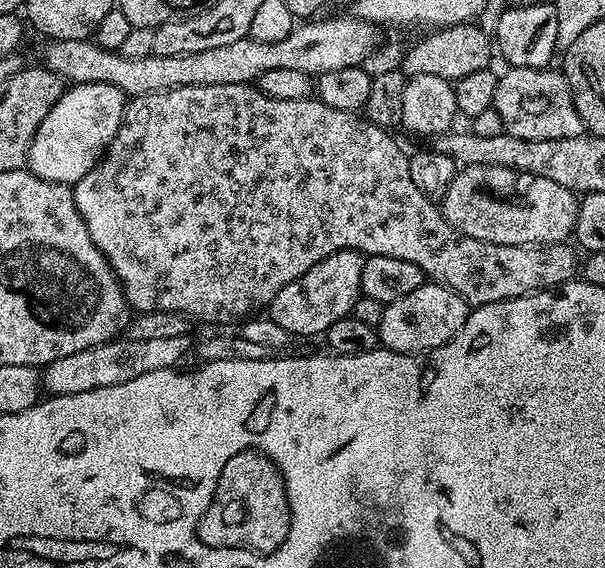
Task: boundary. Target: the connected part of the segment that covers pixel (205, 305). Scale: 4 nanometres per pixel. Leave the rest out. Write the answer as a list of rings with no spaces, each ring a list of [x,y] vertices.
[[[207,83],[206,85],[179,85],[173,89],[160,89],[159,91],[151,91],[150,93],[140,93],[137,97],[132,98],[126,104],[125,114],[121,120],[119,131],[115,135],[115,139],[105,151],[104,157],[98,161],[91,171],[87,171],[87,175],[83,175],[83,179],[79,179],[77,184],[72,186],[73,202],[79,211],[79,215],[83,219],[83,223],[87,227],[87,235],[91,235],[91,243],[95,243],[95,247],[103,256],[105,261],[117,277],[117,281],[121,285],[121,289],[125,293],[125,299],[129,302],[130,310],[137,313],[150,313],[151,311],[173,311],[175,313],[183,313],[190,319],[198,317],[201,321],[233,321],[248,318],[250,315],[256,314],[258,311],[264,310],[275,299],[275,295],[279,295],[279,291],[283,291],[283,287],[287,287],[287,283],[291,283],[295,279],[299,279],[299,275],[303,275],[307,271],[311,271],[311,267],[315,267],[315,263],[319,263],[323,259],[327,259],[331,255],[335,255],[341,249],[353,249],[362,255],[374,257],[375,255],[391,255],[391,259],[403,259],[407,263],[413,263],[415,267],[419,267],[425,273],[426,278],[434,285],[442,285],[448,289],[453,289],[461,298],[465,300],[466,305],[476,307],[486,305],[495,301],[510,301],[513,297],[525,297],[528,293],[536,293],[538,291],[548,291],[558,285],[562,285],[565,281],[572,281],[575,277],[575,270],[578,268],[579,261],[573,258],[573,253],[568,248],[568,244],[551,245],[548,247],[538,247],[535,245],[496,245],[495,243],[487,243],[479,239],[473,239],[471,235],[461,232],[445,217],[444,212],[435,206],[434,198],[423,195],[423,191],[419,191],[419,187],[415,187],[414,181],[411,180],[411,167],[409,166],[409,157],[407,153],[401,150],[399,142],[393,138],[394,134],[388,129],[381,129],[378,125],[369,122],[369,118],[360,112],[351,110],[340,110],[336,107],[328,106],[327,103],[318,99],[277,99],[271,95],[267,95],[256,84],[250,83],[240,85],[239,83]]]

